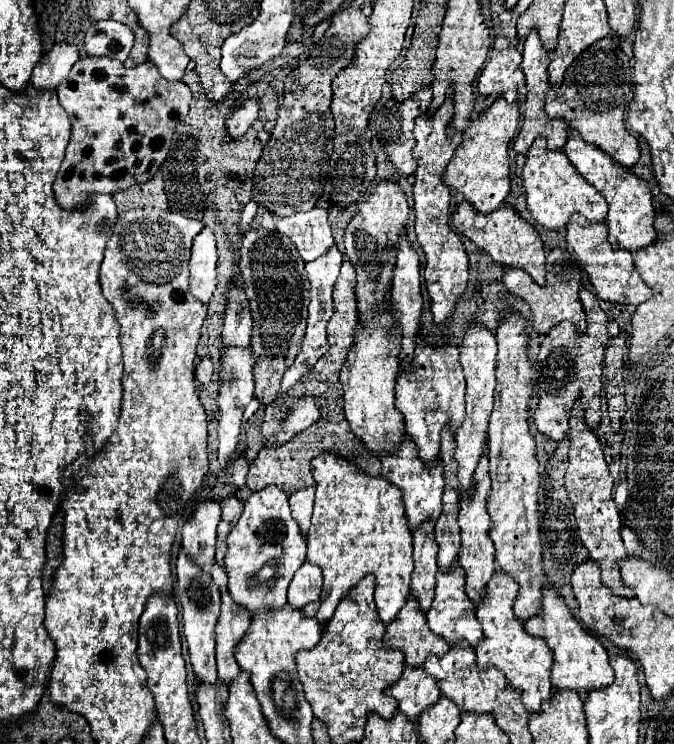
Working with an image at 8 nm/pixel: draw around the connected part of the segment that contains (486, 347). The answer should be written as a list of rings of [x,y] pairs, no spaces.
[[[473,324],[469,326],[463,342],[461,342],[461,366],[467,378],[467,392],[465,392],[465,420],[461,428],[455,432],[455,460],[459,464],[457,478],[459,478],[459,496],[467,496],[467,492],[473,488],[473,472],[477,468],[477,462],[483,456],[483,450],[487,446],[487,424],[489,414],[493,410],[493,392],[495,392],[495,358],[497,358],[497,342],[495,334],[487,328]]]

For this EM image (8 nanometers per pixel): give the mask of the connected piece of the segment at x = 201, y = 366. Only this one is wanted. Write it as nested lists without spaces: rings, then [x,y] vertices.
[[[203,358],[195,368],[195,378],[207,386],[211,382],[211,376],[213,376],[213,362],[209,358]]]

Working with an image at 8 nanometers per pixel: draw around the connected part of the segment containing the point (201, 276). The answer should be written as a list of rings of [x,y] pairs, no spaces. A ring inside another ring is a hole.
[[[203,228],[191,248],[191,260],[189,260],[189,290],[193,296],[197,296],[203,304],[209,304],[211,294],[217,286],[217,252],[215,252],[215,238],[209,228]]]

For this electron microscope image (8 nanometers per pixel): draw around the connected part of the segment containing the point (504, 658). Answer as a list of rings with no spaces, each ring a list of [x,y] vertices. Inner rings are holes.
[[[495,572],[491,582],[487,584],[487,592],[485,592],[485,600],[477,606],[477,620],[481,622],[483,628],[483,640],[477,644],[475,652],[477,652],[477,668],[485,670],[489,666],[499,668],[509,686],[513,690],[517,690],[517,694],[521,696],[521,702],[525,704],[525,708],[533,714],[533,712],[541,712],[543,702],[547,702],[551,698],[551,650],[549,646],[541,640],[541,638],[533,638],[525,632],[525,628],[521,626],[521,622],[517,620],[517,616],[513,614],[513,600],[517,596],[517,582],[513,578],[509,578],[503,572]]]

